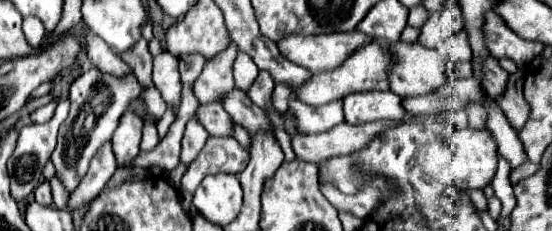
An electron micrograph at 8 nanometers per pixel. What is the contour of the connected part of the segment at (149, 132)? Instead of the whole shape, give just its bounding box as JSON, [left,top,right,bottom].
[140,121,160,151]

